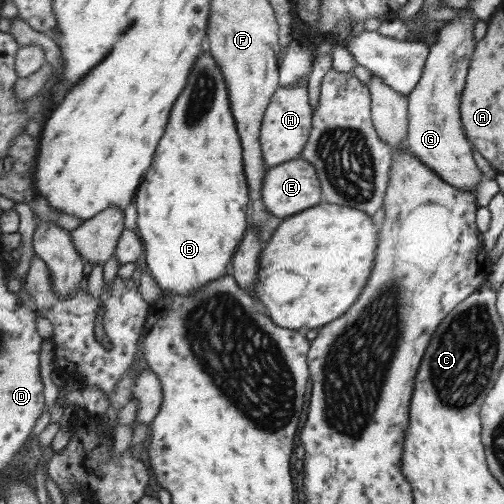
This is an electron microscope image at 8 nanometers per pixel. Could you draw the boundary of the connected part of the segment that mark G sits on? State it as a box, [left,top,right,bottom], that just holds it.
[405,6,483,195]

